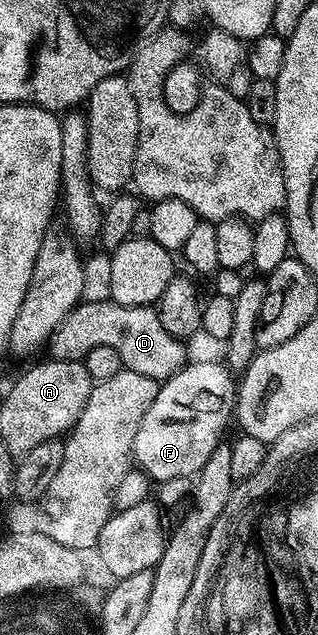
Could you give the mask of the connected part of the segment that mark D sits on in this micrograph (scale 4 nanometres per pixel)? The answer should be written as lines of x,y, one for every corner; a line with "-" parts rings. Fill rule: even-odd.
112,300
109,302
79,302
72,312
68,312
68,316
64,316
64,320
56,328
56,332
52,332
48,341
49,348
50,358
72,360
73,362
83,361
88,356
88,352
92,352
92,348
113,348
116,352
120,352
120,360
125,369
140,372
140,376
154,378
159,384
171,378
188,362
185,341
174,338
165,331
164,324
160,324
160,316
154,306
125,306
116,304

